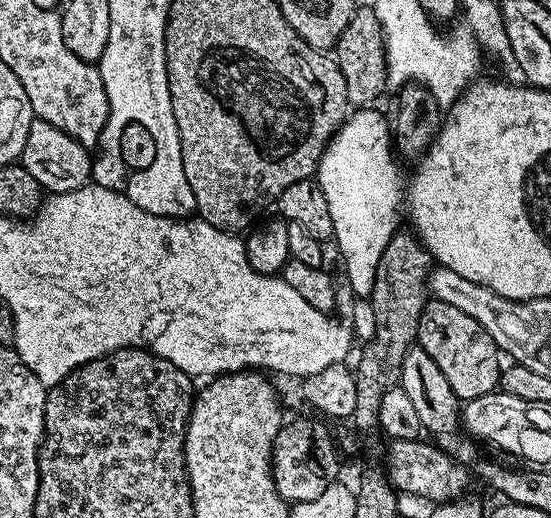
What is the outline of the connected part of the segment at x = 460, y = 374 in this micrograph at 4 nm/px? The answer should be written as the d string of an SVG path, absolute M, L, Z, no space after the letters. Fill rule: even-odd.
M437 300L427 301L418 321L416 342L428 356L432 356L432 360L436 360L436 368L448 376L448 384L452 384L452 392L459 400L495 393L500 382L498 345L480 324L476 324L476 320L472 320L472 316L460 312L460 308L452 308L452 304Z

